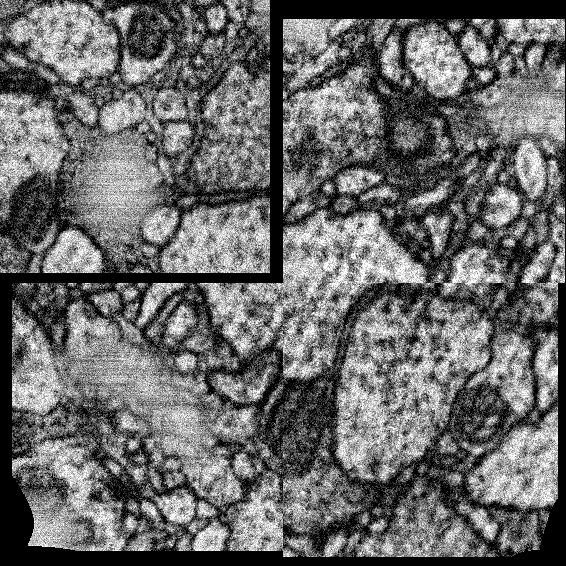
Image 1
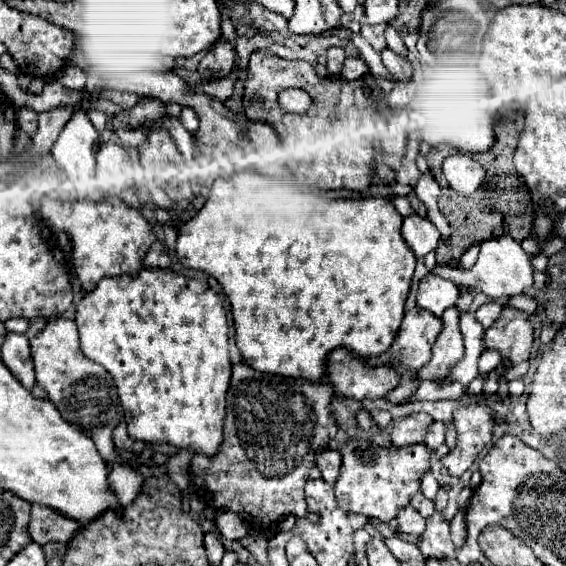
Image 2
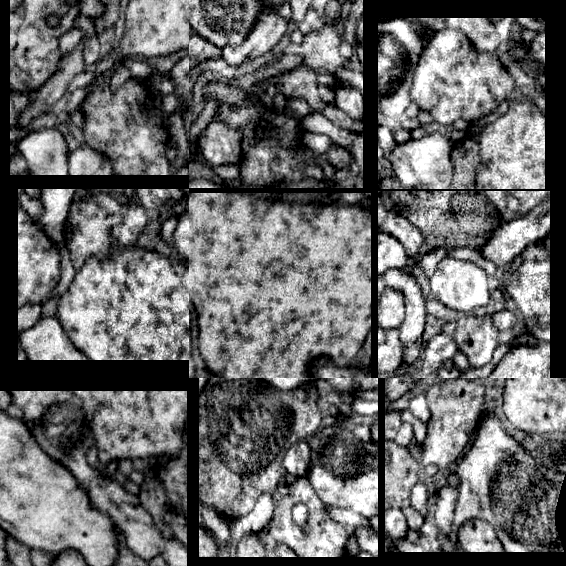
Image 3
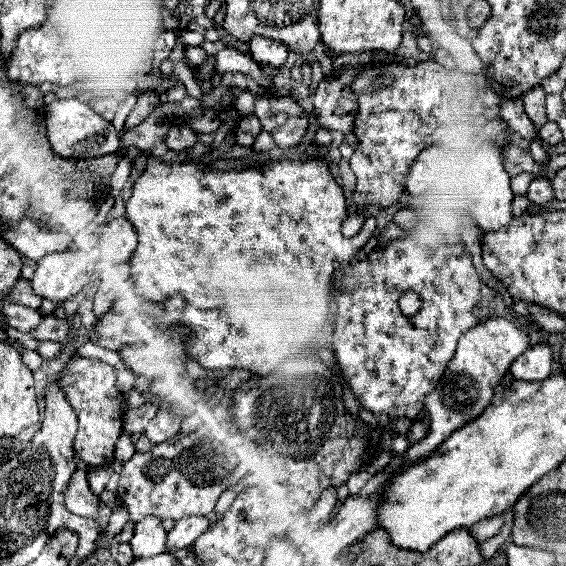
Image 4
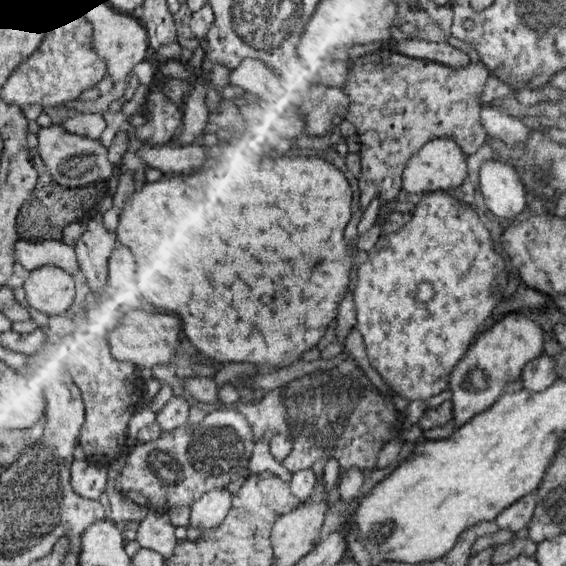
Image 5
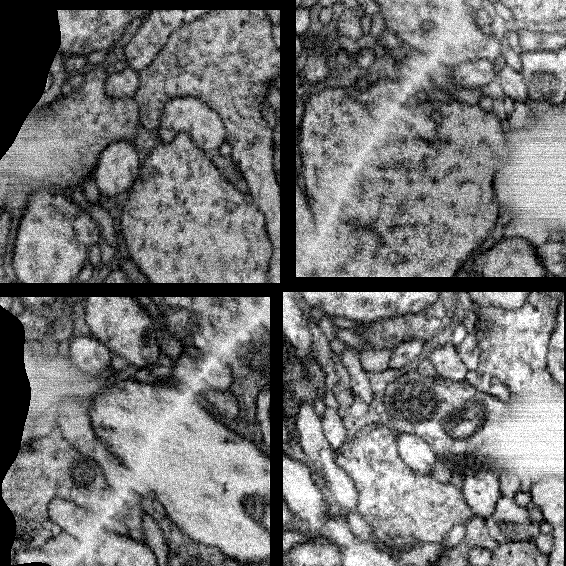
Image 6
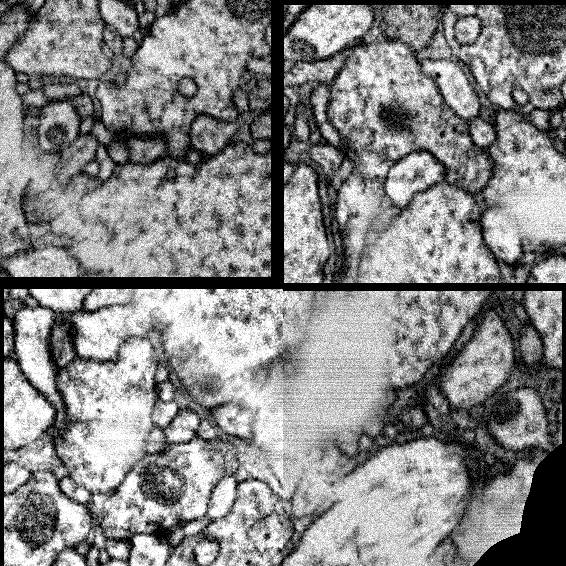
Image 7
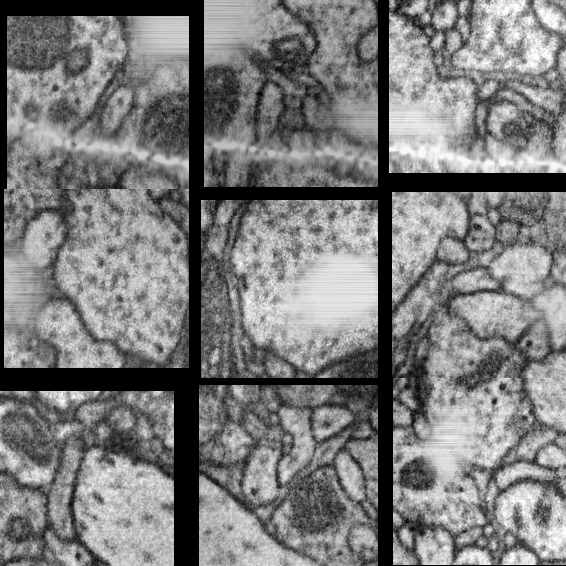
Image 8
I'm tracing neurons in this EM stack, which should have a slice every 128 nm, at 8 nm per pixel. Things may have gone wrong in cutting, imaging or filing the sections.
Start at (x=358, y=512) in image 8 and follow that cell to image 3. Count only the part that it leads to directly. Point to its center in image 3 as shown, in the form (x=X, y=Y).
(x=321, y=544)

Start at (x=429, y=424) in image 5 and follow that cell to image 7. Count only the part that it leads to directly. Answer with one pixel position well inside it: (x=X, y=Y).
(x=414, y=418)

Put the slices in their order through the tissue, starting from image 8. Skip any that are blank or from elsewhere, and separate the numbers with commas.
8, 7, 6, 5, 4, 3, 2, 1

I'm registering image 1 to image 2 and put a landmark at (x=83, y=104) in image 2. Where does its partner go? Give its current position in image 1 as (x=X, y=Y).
(x=526, y=148)

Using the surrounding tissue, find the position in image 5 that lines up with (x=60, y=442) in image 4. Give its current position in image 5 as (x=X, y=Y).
(x=67, y=436)

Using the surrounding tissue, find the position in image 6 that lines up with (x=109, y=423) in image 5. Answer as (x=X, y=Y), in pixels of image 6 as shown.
(x=520, y=372)

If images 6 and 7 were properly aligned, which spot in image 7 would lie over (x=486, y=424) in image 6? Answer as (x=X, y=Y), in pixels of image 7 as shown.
(x=144, y=487)

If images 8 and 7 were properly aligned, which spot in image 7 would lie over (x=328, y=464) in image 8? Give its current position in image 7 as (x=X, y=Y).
(x=246, y=470)

